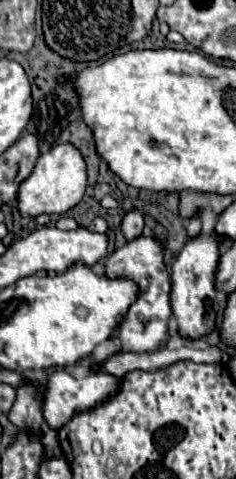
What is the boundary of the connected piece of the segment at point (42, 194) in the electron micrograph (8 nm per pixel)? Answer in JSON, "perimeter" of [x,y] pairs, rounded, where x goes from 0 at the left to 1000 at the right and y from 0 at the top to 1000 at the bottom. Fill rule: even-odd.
{"perimeter":[[[292,296],[225,305],[225,313],[165,326],[140,363],[81,392],[81,443],[106,451],[165,447],[275,447],[360,405],[369,392],[369,342],[352,322]]]}

